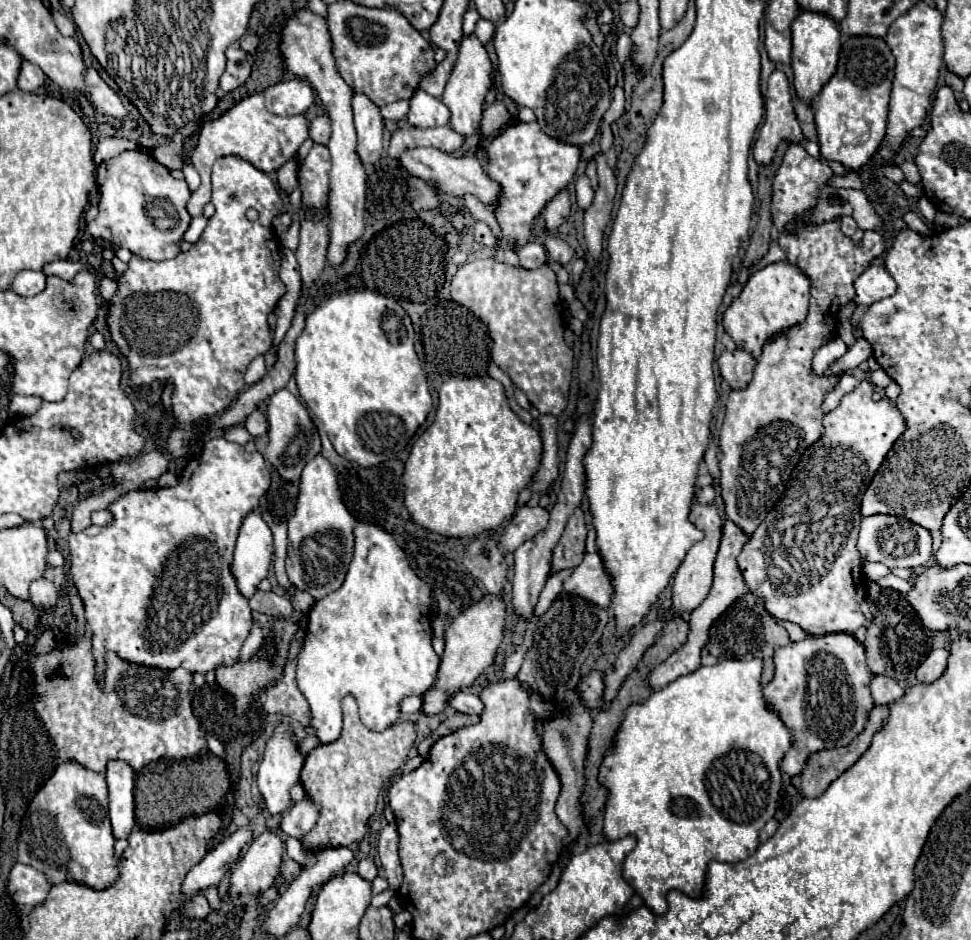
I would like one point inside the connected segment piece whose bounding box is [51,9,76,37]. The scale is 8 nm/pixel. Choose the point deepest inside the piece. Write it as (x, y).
(67, 28)

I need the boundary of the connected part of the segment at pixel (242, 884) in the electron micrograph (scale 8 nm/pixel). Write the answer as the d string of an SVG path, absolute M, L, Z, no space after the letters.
M265 831L249 845L247 853L239 861L239 867L231 873L229 895L239 893L263 893L279 875L281 855L285 843L275 831Z

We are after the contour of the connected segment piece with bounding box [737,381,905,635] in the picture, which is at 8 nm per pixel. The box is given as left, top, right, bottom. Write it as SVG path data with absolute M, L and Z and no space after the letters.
M861 381L857 389L847 393L841 403L823 417L823 437L801 455L799 465L793 469L787 481L785 495L779 499L775 509L767 513L765 521L755 529L747 545L743 545L741 555L737 557L737 565L743 573L747 591L763 599L765 609L775 619L791 621L809 635L853 635L865 623L865 615L859 609L861 599L865 599L865 573L861 569L861 557L855 547L861 525L861 499L887 451L905 431L905 419L899 409L889 399L875 403L871 395L873 383Z

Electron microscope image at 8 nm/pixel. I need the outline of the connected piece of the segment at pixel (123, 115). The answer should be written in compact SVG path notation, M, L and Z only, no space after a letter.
M95 67L87 69L87 87L89 87L89 101L95 111L99 111L101 115L115 117L119 121L127 119L129 113L123 103L123 97L101 79Z

